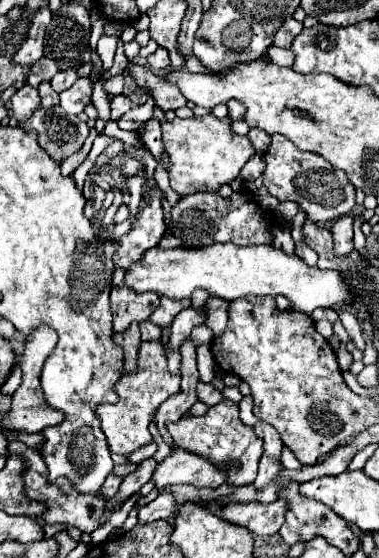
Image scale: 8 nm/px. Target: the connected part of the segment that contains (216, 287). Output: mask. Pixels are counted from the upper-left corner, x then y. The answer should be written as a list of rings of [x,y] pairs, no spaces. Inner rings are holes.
[[[226,243],[226,245],[212,245],[212,247],[202,247],[202,249],[178,247],[178,249],[168,249],[168,251],[162,251],[162,249],[154,247],[154,249],[148,249],[144,253],[144,259],[140,263],[132,263],[132,267],[126,269],[124,281],[136,293],[154,291],[154,293],[166,295],[170,299],[186,299],[186,297],[192,295],[194,289],[204,289],[212,297],[220,297],[224,301],[234,301],[234,299],[248,297],[248,295],[272,295],[272,297],[284,295],[296,311],[304,311],[308,315],[316,307],[334,307],[338,303],[350,303],[352,301],[338,271],[334,271],[334,269],[322,271],[318,267],[308,267],[300,257],[286,255],[284,251],[280,251],[272,245],[240,247],[240,245],[234,245],[234,243]]]

